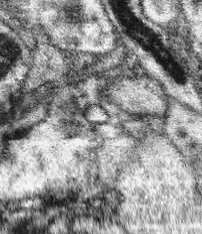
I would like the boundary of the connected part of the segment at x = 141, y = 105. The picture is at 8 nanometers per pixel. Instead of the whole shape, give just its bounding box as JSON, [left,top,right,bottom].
[104,73,171,117]

